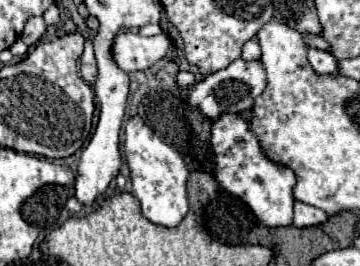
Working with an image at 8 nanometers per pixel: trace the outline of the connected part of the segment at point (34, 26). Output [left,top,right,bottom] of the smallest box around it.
[22,16,46,46]

